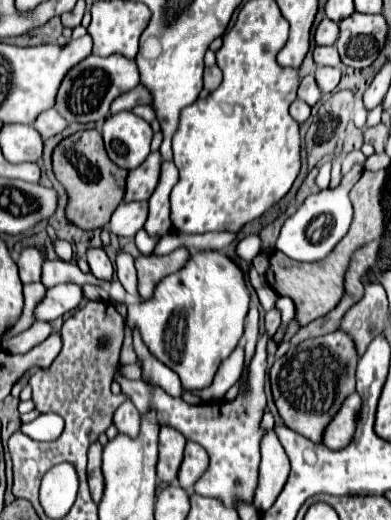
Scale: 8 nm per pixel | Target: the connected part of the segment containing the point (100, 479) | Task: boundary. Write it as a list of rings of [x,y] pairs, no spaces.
[[[92,444],[92,450],[88,450],[88,484],[90,494],[96,504],[100,504],[104,496],[104,476],[102,476],[102,446]]]

